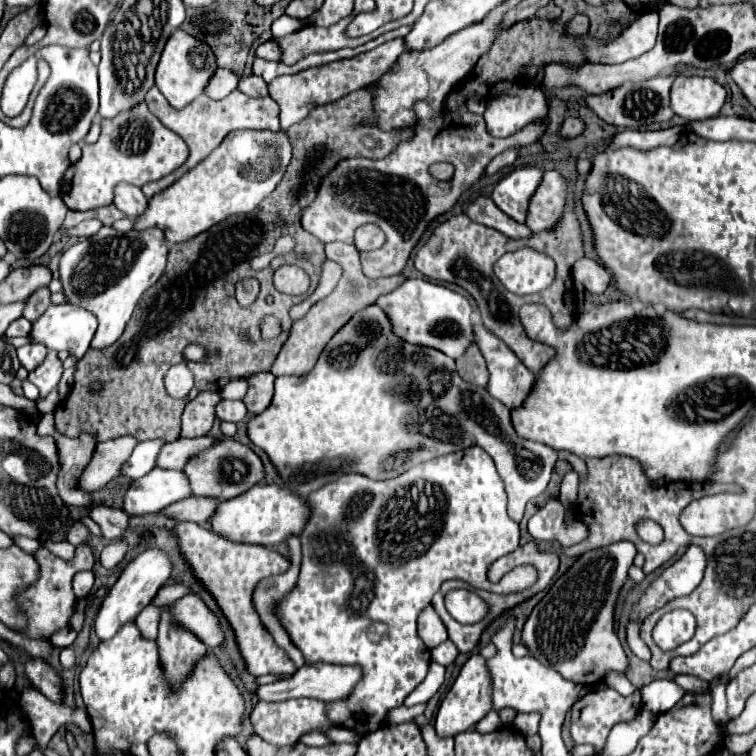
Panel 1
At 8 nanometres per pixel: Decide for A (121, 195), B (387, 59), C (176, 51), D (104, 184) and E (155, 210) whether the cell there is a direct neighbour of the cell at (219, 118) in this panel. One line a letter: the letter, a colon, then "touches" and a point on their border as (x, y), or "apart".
A: touches (143, 193)
B: touches (265, 96)
C: touches (170, 103)
D: touches (174, 133)
E: touches (210, 154)

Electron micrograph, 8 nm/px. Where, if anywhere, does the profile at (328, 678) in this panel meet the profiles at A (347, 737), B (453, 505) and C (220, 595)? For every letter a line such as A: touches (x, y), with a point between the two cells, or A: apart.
A: apart
B: touches (341, 664)
C: touches (290, 675)

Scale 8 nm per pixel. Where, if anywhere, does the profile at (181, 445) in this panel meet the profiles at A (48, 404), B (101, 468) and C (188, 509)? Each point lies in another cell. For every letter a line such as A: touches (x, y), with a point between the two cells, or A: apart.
A: apart
B: apart
C: apart

